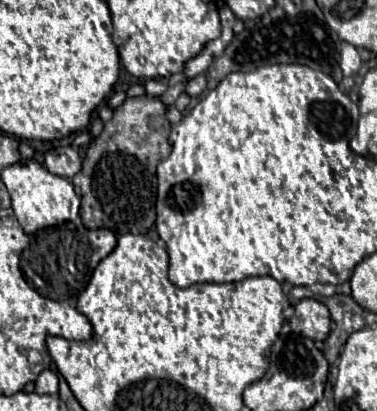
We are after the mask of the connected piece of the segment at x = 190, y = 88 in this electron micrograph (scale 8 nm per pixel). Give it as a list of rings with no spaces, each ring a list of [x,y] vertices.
[[[196,76],[196,78],[188,80],[184,92],[186,92],[190,98],[194,98],[194,96],[200,96],[204,88],[206,88],[206,78],[204,78],[204,76]]]

